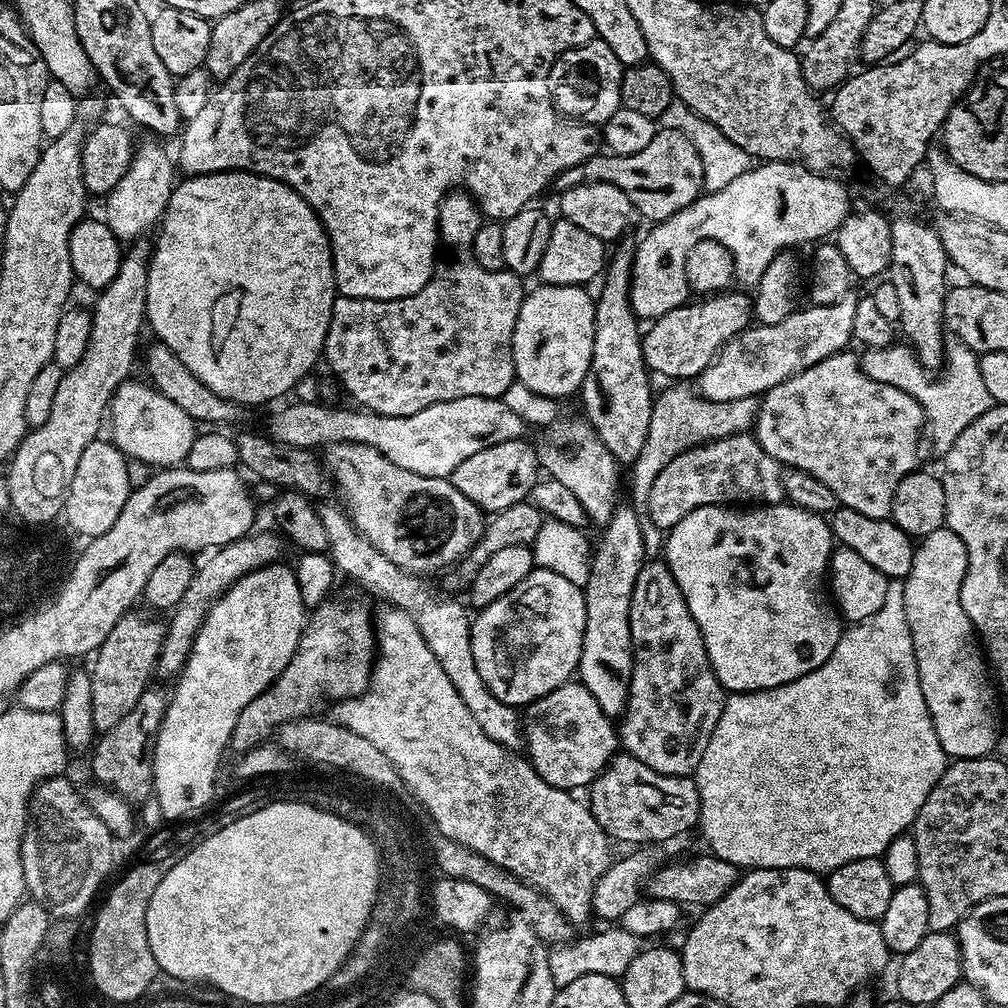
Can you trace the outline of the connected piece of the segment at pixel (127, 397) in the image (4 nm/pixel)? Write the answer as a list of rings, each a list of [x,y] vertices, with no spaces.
[[[129,378],[120,384],[108,407],[109,437],[125,459],[149,468],[179,467],[187,461],[198,425],[189,414],[143,381]]]

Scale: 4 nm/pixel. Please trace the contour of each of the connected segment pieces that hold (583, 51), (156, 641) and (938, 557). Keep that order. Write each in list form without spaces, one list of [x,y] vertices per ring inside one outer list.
[[[594,38],[589,44],[583,44],[577,48],[571,48],[569,52],[563,52],[554,62],[548,79],[548,85],[552,91],[552,104],[556,107],[557,113],[569,121],[603,126],[610,118],[610,114],[614,114],[622,106],[620,83],[623,77],[624,68],[618,62],[618,58],[614,58],[614,50],[610,50],[610,46],[606,46],[606,42]]]
[[[133,610],[118,618],[114,630],[106,634],[106,642],[102,642],[102,646],[96,649],[96,661],[88,672],[90,710],[94,714],[94,726],[100,734],[118,726],[122,717],[134,710],[134,702],[138,702],[138,698],[142,698],[142,694],[150,687],[156,671],[156,659],[162,650],[166,624],[163,619],[143,620],[138,612]]]
[[[947,526],[926,534],[915,545],[912,565],[904,581],[904,609],[910,626],[910,638],[914,642],[914,658],[918,662],[918,682],[922,686],[922,698],[926,698],[928,713],[942,742],[944,755],[957,760],[973,760],[987,756],[1000,736],[1000,716],[996,713],[998,692],[982,651],[981,641],[972,627],[966,610],[962,610],[962,578],[966,578],[968,555],[966,546],[954,530]]]

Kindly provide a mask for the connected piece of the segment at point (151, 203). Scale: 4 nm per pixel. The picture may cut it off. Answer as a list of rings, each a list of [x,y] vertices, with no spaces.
[[[144,144],[141,148],[139,145],[135,149],[126,178],[122,178],[122,182],[118,182],[118,186],[114,186],[114,190],[106,197],[105,204],[108,205],[102,213],[116,239],[121,242],[135,242],[148,234],[144,232],[150,231],[151,228],[153,231],[163,217],[177,180],[178,172],[174,167],[173,157],[172,160],[168,157],[168,152],[162,145]]]

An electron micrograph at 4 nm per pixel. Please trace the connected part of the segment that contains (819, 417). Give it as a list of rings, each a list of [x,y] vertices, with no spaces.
[[[852,350],[836,352],[830,358],[822,358],[822,362],[786,378],[786,382],[778,382],[778,386],[774,386],[759,397],[754,435],[756,441],[762,446],[762,450],[766,450],[766,454],[770,454],[770,458],[774,458],[781,466],[787,466],[789,469],[805,472],[818,478],[818,482],[822,482],[822,486],[830,489],[843,507],[858,510],[858,514],[866,514],[866,518],[887,520],[892,515],[892,499],[894,490],[898,490],[898,482],[902,482],[902,478],[906,474],[917,471],[921,467],[920,436],[922,440],[922,429],[925,427],[926,421],[922,406],[917,400],[910,398],[910,394],[906,394],[906,390],[898,390],[898,386],[886,386],[886,382],[874,382],[874,378],[870,378],[864,373],[860,362],[861,357],[855,356]]]

